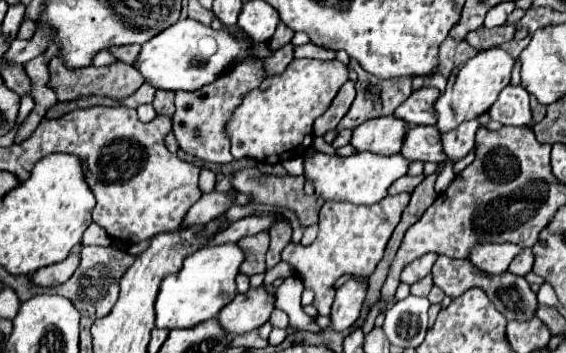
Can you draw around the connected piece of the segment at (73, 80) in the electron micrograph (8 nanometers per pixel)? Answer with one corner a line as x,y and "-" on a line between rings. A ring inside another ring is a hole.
56,56
50,60
48,70
50,70
48,88
52,88
56,92
58,102
70,102
80,96
108,96
108,98
122,100
122,98
132,96
144,84
144,76
136,68
132,68
124,62
114,62
112,66
104,66
104,68
90,66
90,68
82,68
80,72
66,72
66,66

